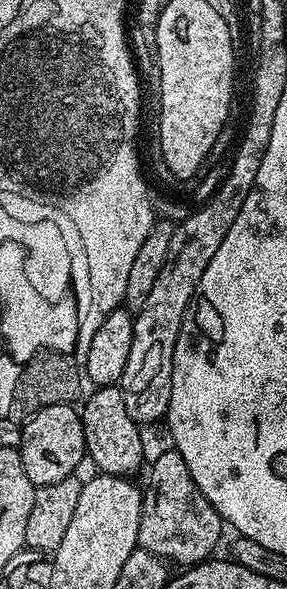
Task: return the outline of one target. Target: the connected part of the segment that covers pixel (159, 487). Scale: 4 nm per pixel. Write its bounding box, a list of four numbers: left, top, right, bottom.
[138,451,225,566]

